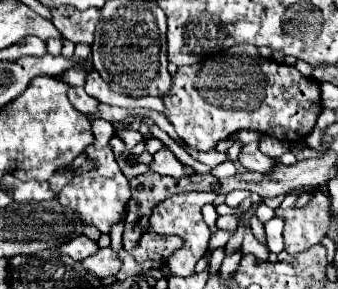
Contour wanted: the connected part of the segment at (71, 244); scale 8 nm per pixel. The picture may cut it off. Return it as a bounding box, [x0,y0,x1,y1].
[59,234,99,260]

